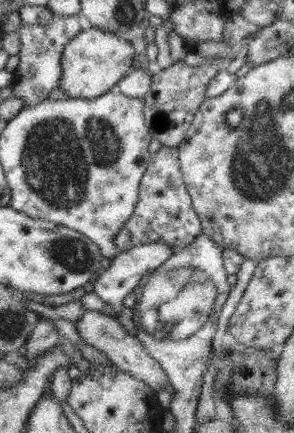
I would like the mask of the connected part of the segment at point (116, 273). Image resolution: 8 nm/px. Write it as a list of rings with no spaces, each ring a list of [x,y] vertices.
[[[150,242],[121,251],[117,256],[109,259],[109,265],[103,269],[97,278],[93,280],[94,293],[111,305],[117,318],[121,317],[123,298],[145,280],[146,277],[159,268],[174,253],[172,246],[160,242]]]

